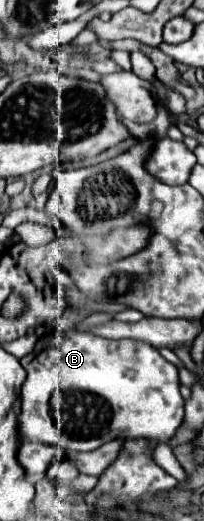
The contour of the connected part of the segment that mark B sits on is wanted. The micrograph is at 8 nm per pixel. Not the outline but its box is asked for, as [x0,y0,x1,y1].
[19,331,185,453]

